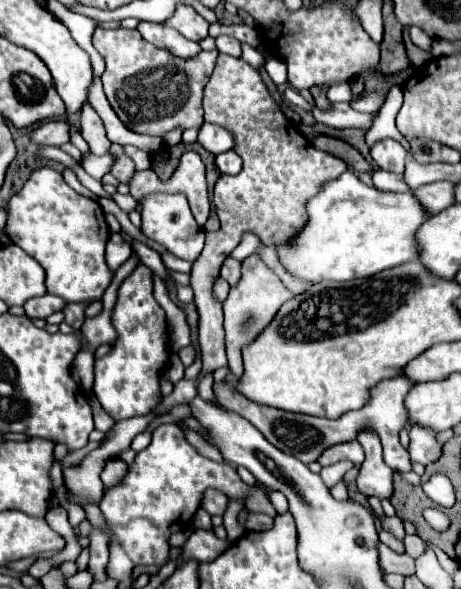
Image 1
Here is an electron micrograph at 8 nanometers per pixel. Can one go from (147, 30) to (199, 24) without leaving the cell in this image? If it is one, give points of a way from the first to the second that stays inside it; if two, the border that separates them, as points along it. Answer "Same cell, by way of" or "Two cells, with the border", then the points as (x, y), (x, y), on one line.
Two cells, with the border (165, 22), (167, 26), (177, 29), (184, 37), (186, 37), (186, 39), (198, 42)

